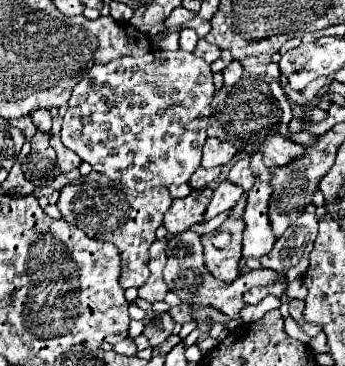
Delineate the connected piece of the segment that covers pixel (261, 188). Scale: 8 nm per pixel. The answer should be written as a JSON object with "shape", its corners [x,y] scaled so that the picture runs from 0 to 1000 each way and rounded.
{"shape":[[[757,421],[728,426],[728,464],[739,470],[739,503],[716,525],[710,563],[710,634],[704,634],[704,705],[757,705],[786,689],[803,645],[780,607],[780,541],[791,530],[780,459],[762,448]]]}

